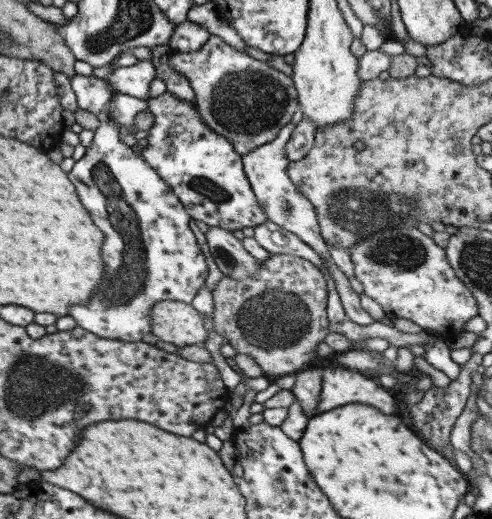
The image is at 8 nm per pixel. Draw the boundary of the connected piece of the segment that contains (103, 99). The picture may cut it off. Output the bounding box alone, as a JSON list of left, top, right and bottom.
[69,74,111,117]

